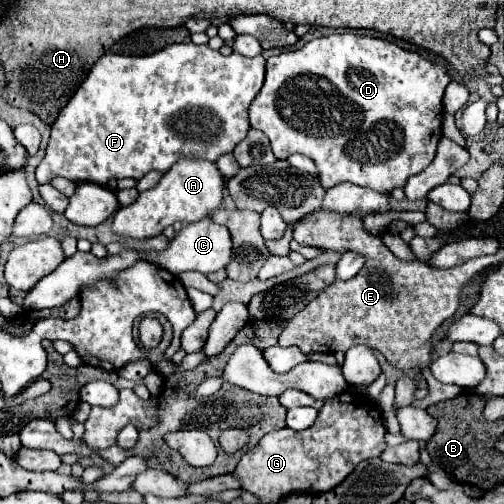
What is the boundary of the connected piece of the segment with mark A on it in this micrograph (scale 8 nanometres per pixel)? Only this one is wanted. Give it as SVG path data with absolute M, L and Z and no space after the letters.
M183 158L169 172L163 174L163 178L155 188L141 192L133 204L121 206L113 218L111 230L117 236L143 240L143 238L159 236L167 226L175 222L197 222L211 210L219 208L223 198L223 188L225 188L225 180L213 162Z

